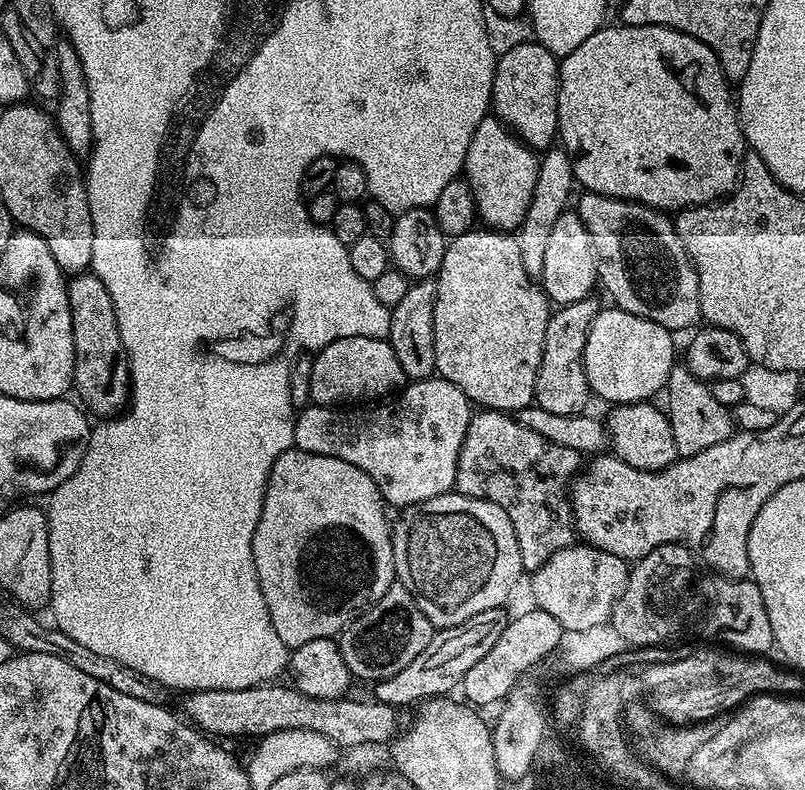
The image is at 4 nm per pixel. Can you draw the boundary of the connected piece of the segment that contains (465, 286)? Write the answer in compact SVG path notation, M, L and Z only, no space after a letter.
M473 230L466 234L458 234L447 241L442 266L436 282L436 301L434 302L434 358L436 359L436 372L439 379L454 382L462 394L471 400L473 405L484 410L494 412L507 412L518 414L522 409L529 407L536 399L536 379L538 378L538 366L542 362L542 350L546 342L546 326L550 315L550 301L544 294L543 287L537 281L531 280L522 266L522 254L518 250L518 242L512 232L499 230Z

